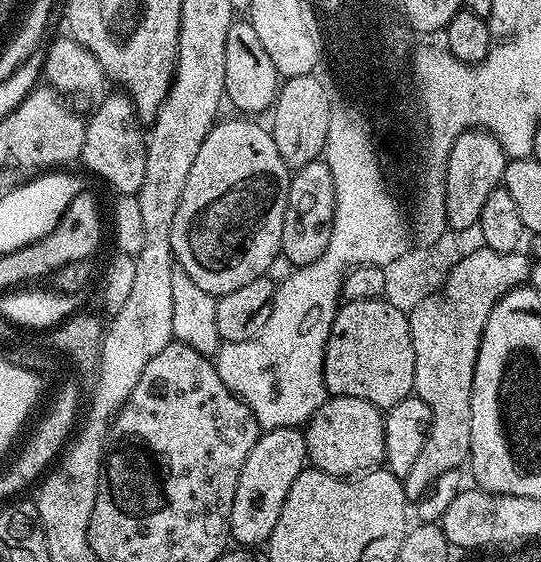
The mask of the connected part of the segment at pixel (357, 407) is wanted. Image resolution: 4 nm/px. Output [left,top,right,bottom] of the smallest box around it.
[304,397,386,479]

